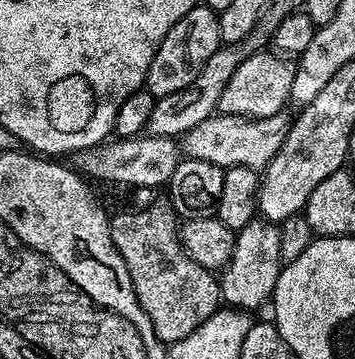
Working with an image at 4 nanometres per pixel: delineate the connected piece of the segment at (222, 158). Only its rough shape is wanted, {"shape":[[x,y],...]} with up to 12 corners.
{"shape":[[218,112],[183,135],[187,153],[260,172],[282,148],[281,112],[241,120]]}

